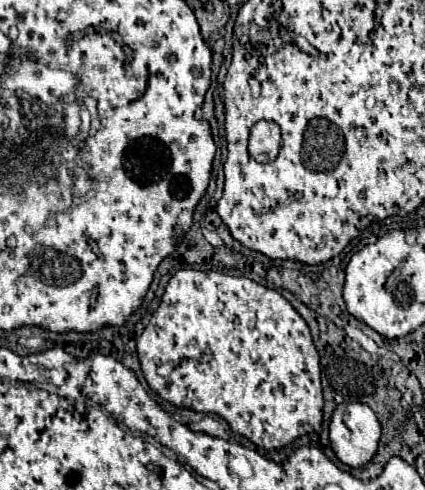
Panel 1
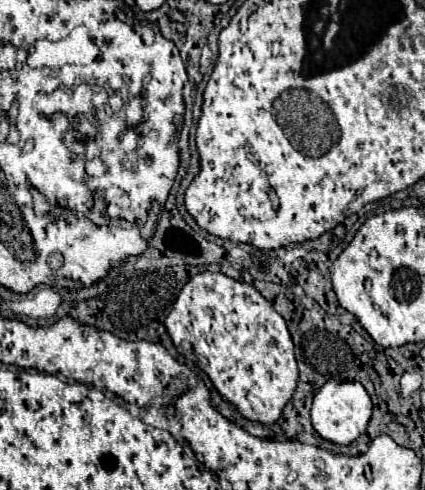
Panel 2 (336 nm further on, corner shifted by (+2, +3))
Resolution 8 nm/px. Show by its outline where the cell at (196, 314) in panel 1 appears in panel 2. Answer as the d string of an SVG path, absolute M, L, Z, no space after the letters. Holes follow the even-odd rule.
M196 273L182 287L164 325L174 347L208 375L222 399L230 401L242 417L262 425L274 425L282 417L282 411L298 385L298 363L284 317L276 313L272 303L266 301L256 287L234 281L224 273Z

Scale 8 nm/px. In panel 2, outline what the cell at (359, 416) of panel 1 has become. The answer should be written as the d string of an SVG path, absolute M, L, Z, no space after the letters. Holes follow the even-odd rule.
M328 381L314 395L312 425L324 439L328 439L336 445L348 445L354 439L358 439L366 431L366 427L370 423L370 415L372 415L370 395L358 381L352 381L352 383L350 381L344 381L344 383Z

